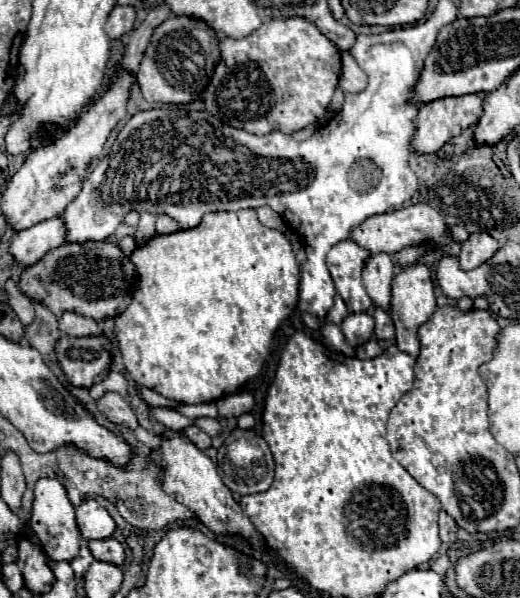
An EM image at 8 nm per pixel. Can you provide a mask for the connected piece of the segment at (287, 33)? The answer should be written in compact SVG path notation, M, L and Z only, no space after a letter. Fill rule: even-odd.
M305 18L267 20L245 38L221 40L221 62L217 64L215 74L203 92L203 102L207 112L211 112L221 122L233 128L241 128L257 136L275 130L283 134L293 134L305 128L307 124L317 122L317 118L325 114L337 88L339 74L341 74L339 48L329 38L325 38L317 26L313 26Z

